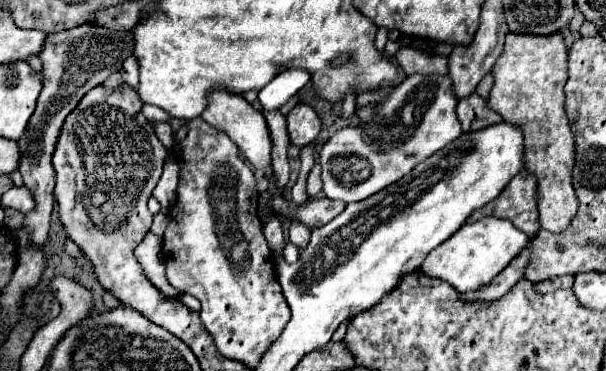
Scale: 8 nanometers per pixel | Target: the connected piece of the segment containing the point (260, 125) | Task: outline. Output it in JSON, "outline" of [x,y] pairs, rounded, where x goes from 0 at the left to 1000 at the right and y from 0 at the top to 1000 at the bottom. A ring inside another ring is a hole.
{"outline":[[[350,251],[350,272],[343,272],[343,294],[333,305],[333,321],[353,348],[373,358],[396,402],[396,412],[413,434],[413,445],[426,466],[439,466],[449,450],[449,369],[442,332],[432,299],[422,299],[403,261],[376,261],[376,251]]]}

